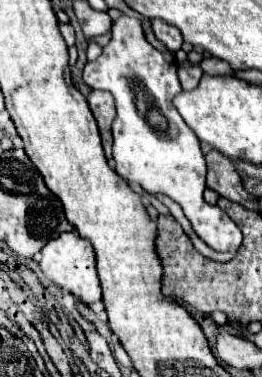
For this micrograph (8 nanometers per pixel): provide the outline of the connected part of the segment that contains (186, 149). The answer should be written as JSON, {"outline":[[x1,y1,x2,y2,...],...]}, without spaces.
{"outline":[[121,16,113,22,111,42,103,48,103,54,85,66,83,80,89,88,109,90,115,98,115,172,127,182,137,182,151,194,161,192,173,198,207,246,217,252,235,254,241,246,241,230,219,210,219,206,211,206,203,200,205,158,201,144,171,102,173,96,181,92,175,56,171,52,161,52,147,42,137,18]]}

